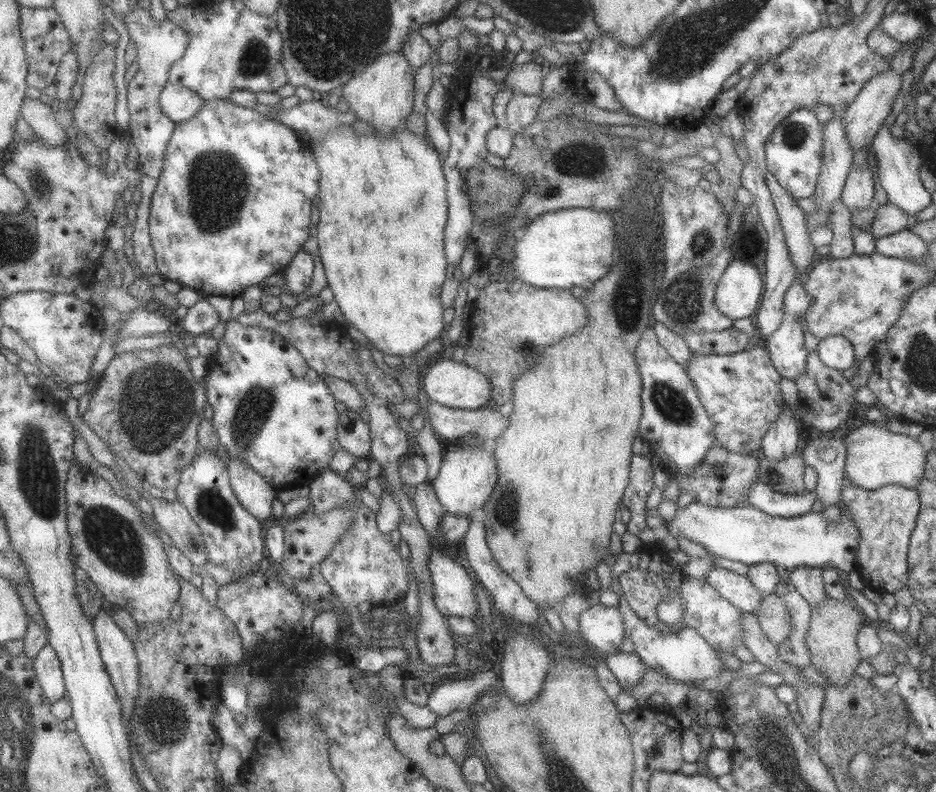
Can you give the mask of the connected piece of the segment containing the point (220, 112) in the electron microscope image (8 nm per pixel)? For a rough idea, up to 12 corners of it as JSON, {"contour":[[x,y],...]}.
{"contour":[[229,99],[175,123],[158,273],[239,297],[313,232],[310,144]]}

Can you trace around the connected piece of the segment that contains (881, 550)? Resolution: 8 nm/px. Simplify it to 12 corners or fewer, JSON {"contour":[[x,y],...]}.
{"contour":[[845,485],[855,570],[893,594],[908,581],[916,490]]}

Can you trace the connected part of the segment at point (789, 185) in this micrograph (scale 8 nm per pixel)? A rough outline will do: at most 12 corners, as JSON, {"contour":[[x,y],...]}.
{"contour":[[812,109],[790,112],[763,143],[767,171],[811,198],[822,159]]}

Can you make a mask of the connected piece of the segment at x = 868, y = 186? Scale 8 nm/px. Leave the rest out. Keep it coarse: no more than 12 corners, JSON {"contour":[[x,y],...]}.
{"contour":[[866,165],[849,170],[840,200],[853,214],[872,205],[875,178]]}

